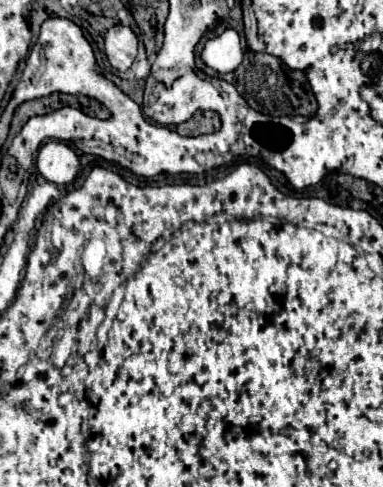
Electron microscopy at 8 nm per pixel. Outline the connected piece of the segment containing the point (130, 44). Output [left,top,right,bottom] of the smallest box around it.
[104,25,138,71]

